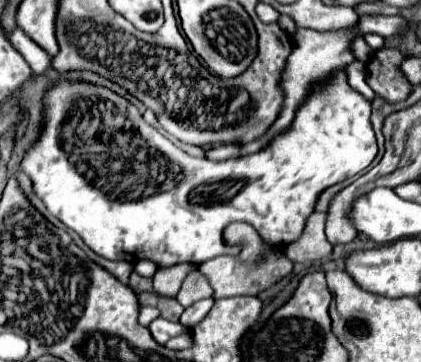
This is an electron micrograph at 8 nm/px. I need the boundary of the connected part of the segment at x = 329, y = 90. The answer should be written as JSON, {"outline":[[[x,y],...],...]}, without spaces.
{"outline":[[[339,71],[337,75],[333,75],[333,79],[329,79],[325,85],[315,87],[313,93],[305,99],[305,105],[301,105],[301,109],[295,115],[293,125],[281,133],[279,137],[273,139],[273,143],[255,153],[255,155],[245,155],[245,157],[237,157],[237,159],[229,159],[229,161],[211,161],[211,159],[199,159],[199,157],[191,157],[185,151],[181,151],[179,147],[175,147],[169,139],[165,139],[163,135],[151,131],[151,127],[145,125],[139,109],[129,103],[125,97],[117,95],[115,91],[103,87],[103,85],[93,85],[93,83],[85,83],[85,81],[59,81],[55,85],[51,85],[43,97],[43,121],[41,121],[41,135],[37,137],[37,141],[25,151],[25,157],[21,161],[21,171],[25,171],[31,181],[33,181],[33,189],[37,193],[37,197],[43,199],[45,207],[49,209],[51,215],[55,215],[65,227],[73,229],[89,249],[93,249],[99,257],[111,259],[111,261],[129,261],[135,263],[139,259],[149,259],[153,261],[157,267],[171,267],[171,265],[179,265],[179,263],[195,263],[201,265],[207,259],[213,259],[217,255],[239,255],[239,247],[229,247],[223,243],[221,233],[223,229],[231,223],[231,221],[245,221],[249,225],[253,225],[257,229],[257,233],[261,235],[263,243],[269,247],[279,247],[285,249],[287,245],[295,243],[307,223],[307,217],[313,213],[315,203],[319,199],[319,195],[331,187],[337,185],[357,173],[361,173],[363,169],[367,169],[375,155],[377,155],[377,139],[373,133],[373,125],[371,125],[371,103],[359,95],[357,91],[353,91],[347,83],[347,75],[345,71]]]}

